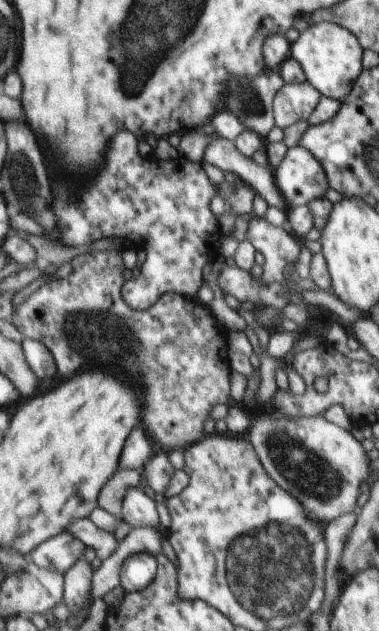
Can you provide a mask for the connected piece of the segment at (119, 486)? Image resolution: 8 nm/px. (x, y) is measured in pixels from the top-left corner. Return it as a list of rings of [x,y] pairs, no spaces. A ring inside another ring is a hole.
[[[121,469],[116,471],[104,487],[100,489],[99,507],[121,518],[122,502],[126,492],[134,487],[140,488],[148,497],[155,499],[156,492],[148,485],[141,485],[143,474],[136,469]]]

